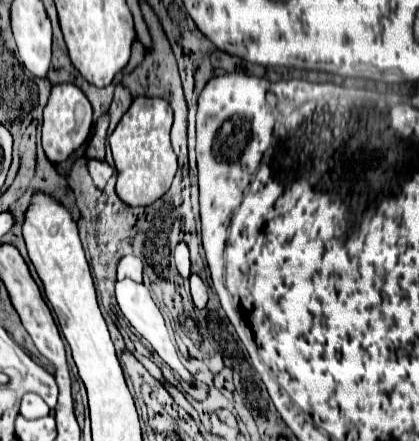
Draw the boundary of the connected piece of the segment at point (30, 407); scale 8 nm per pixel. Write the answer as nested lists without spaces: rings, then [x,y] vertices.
[[[26,393],[22,397],[22,403],[20,403],[20,413],[26,419],[38,419],[38,417],[48,415],[50,413],[50,407],[44,403],[44,399],[40,395]]]

